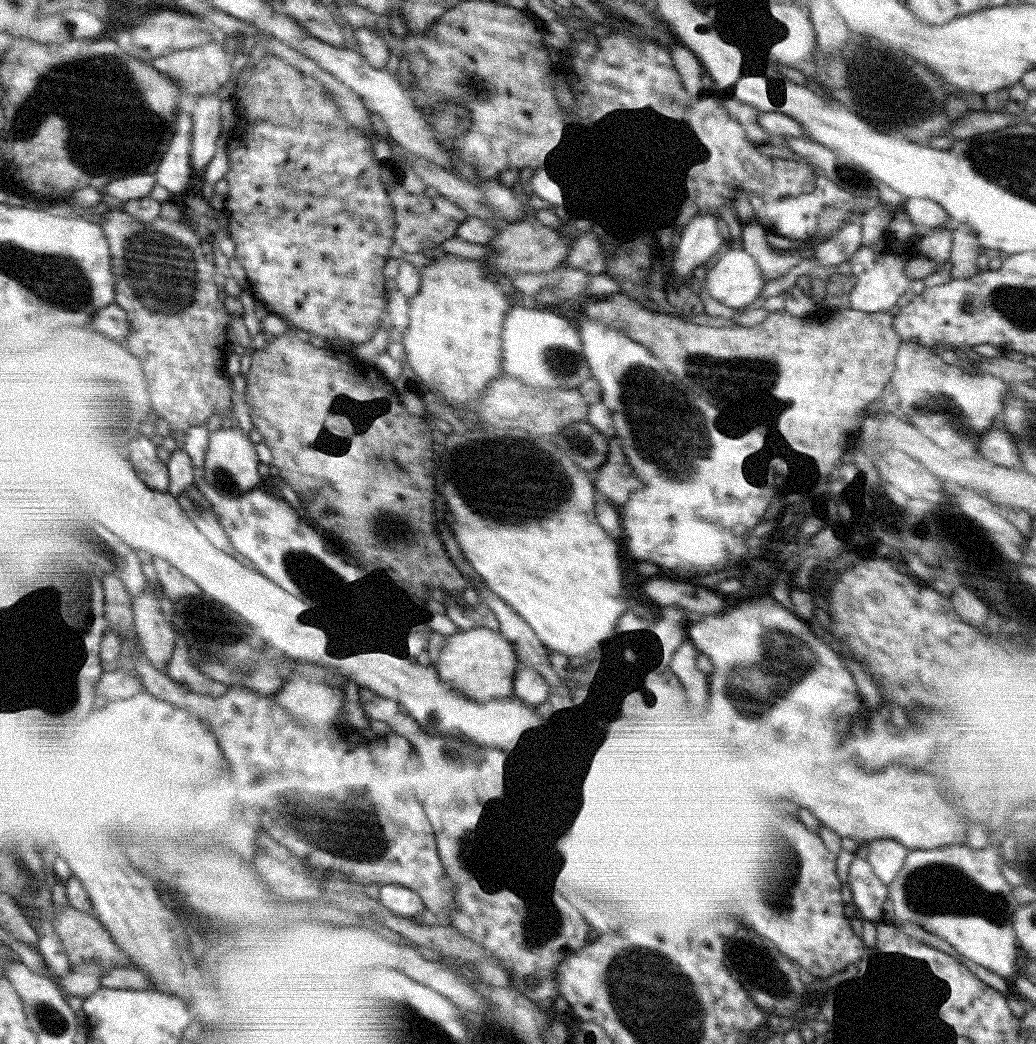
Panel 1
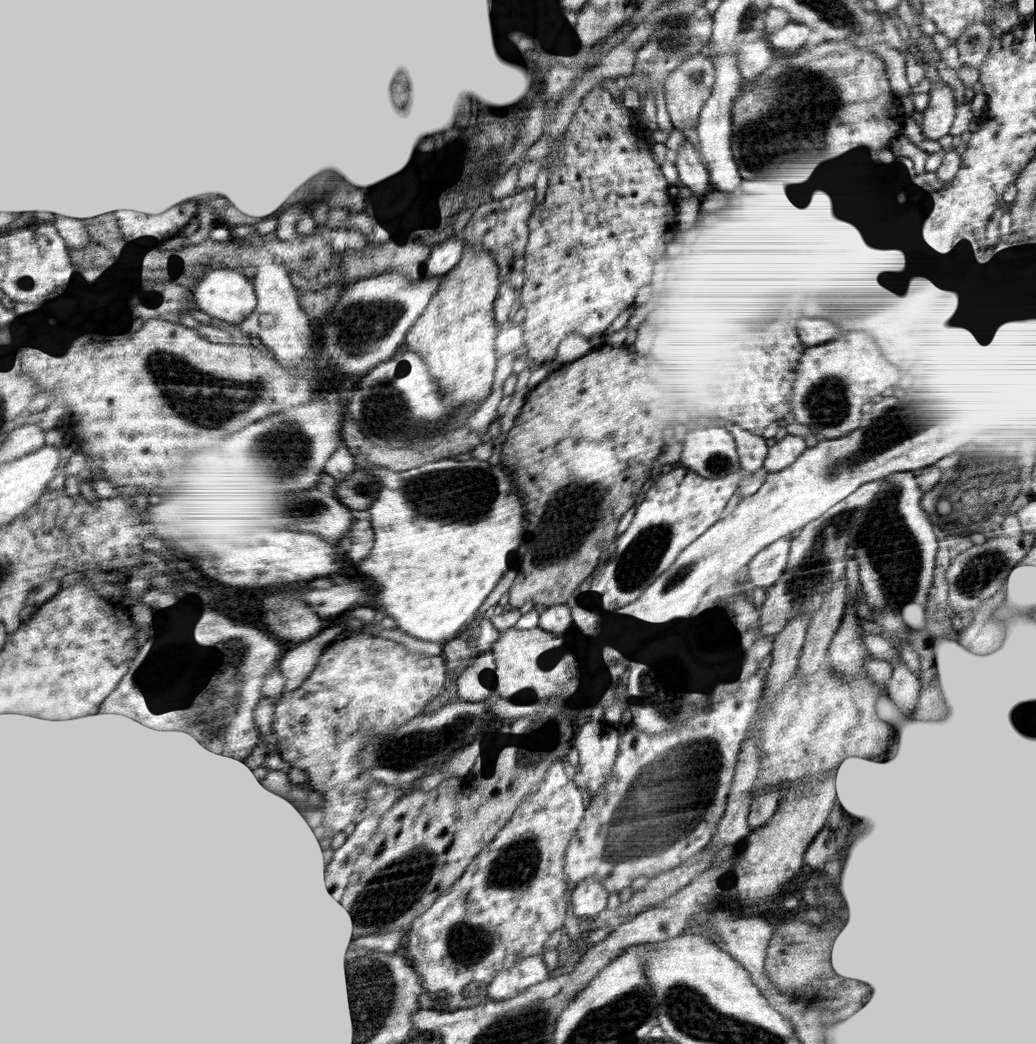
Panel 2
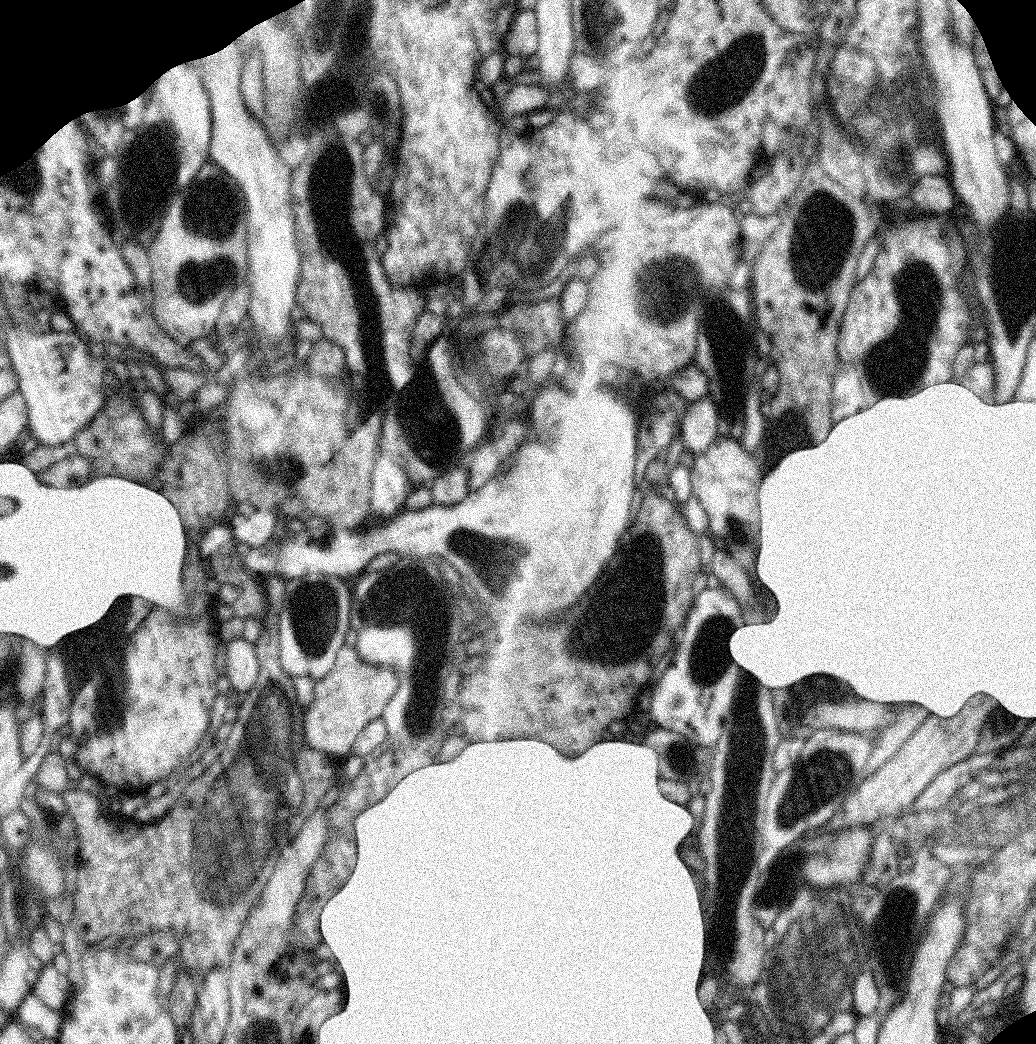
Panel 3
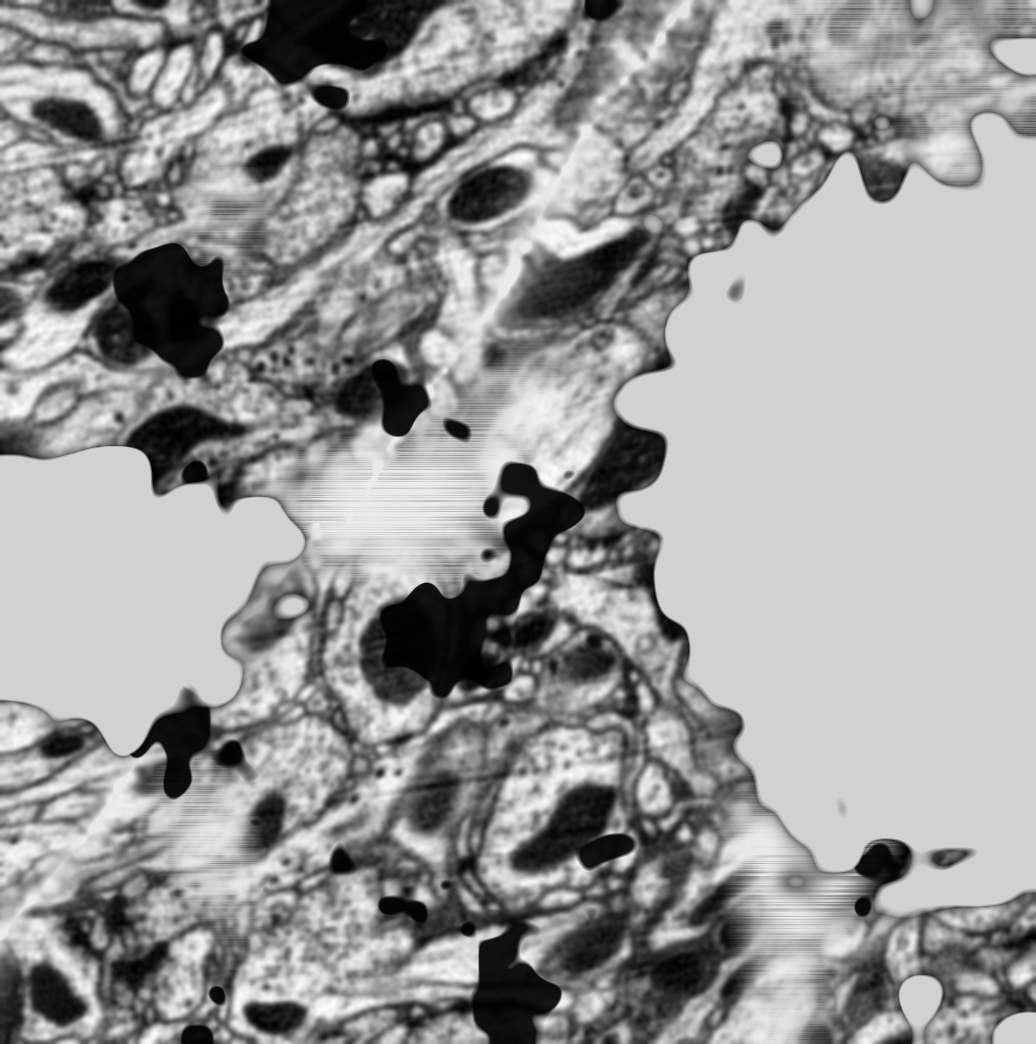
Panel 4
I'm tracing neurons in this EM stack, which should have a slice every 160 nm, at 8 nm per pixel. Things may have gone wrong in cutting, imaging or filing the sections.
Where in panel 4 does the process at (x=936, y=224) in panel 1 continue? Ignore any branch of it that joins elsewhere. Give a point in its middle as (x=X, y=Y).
(x=181, y=58)

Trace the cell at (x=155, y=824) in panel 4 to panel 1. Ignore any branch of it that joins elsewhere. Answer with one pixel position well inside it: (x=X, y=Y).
(x=870, y=896)

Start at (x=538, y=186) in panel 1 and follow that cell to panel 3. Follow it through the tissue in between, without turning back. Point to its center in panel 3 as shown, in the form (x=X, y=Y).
(x=242, y=668)

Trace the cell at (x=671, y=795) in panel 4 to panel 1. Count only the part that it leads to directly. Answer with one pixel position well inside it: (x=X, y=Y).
(x=404, y=901)

